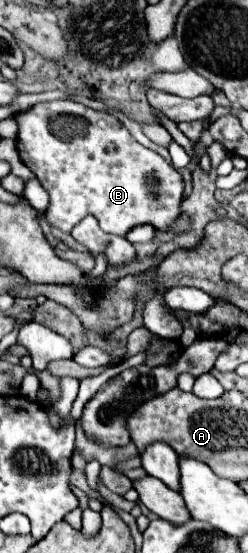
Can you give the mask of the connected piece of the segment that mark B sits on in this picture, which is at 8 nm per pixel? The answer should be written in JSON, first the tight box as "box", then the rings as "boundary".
{"box":[16,100,184,236],"boundary":[[[54,100],[28,108],[18,114],[16,120],[20,128],[16,148],[20,152],[20,160],[36,174],[42,188],[50,194],[46,220],[52,228],[72,232],[86,214],[94,214],[102,230],[116,236],[126,236],[128,230],[140,224],[152,224],[160,232],[168,232],[176,226],[184,196],[184,180],[180,172],[158,152],[136,142],[114,114],[92,110],[74,100]]]}

